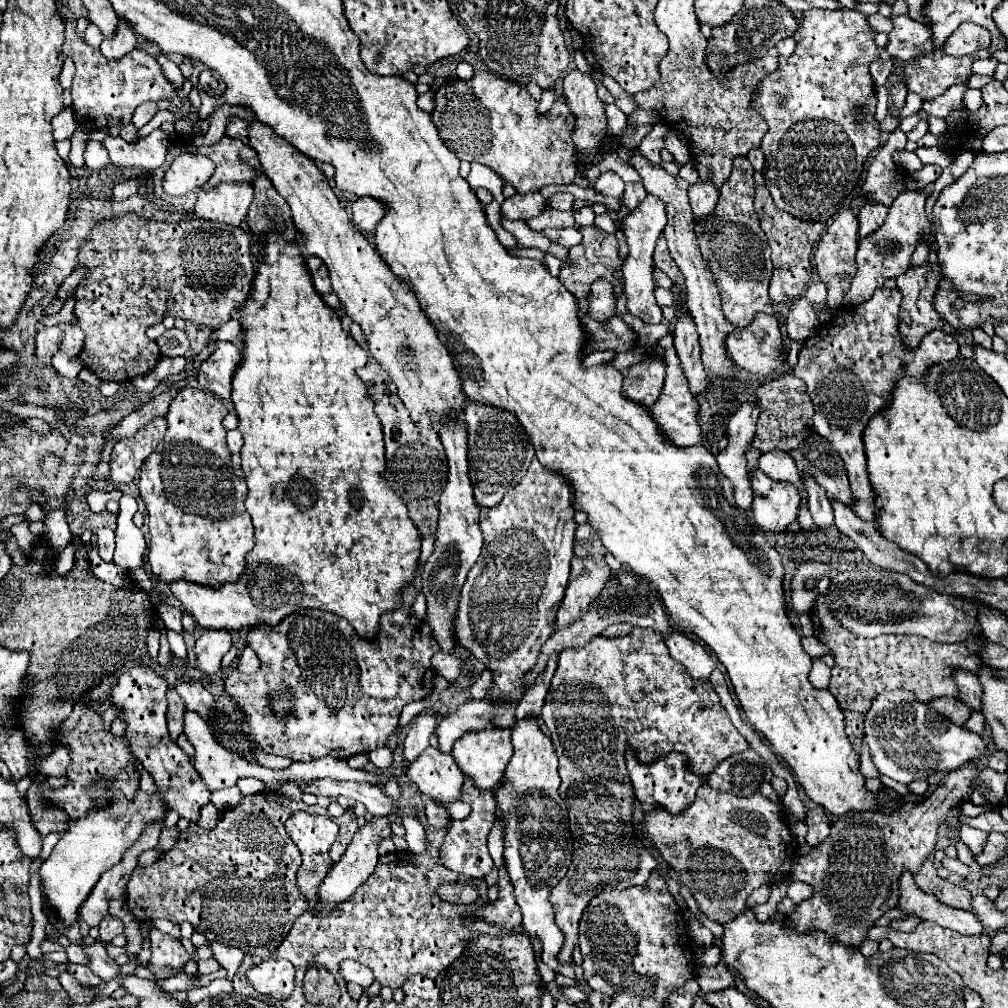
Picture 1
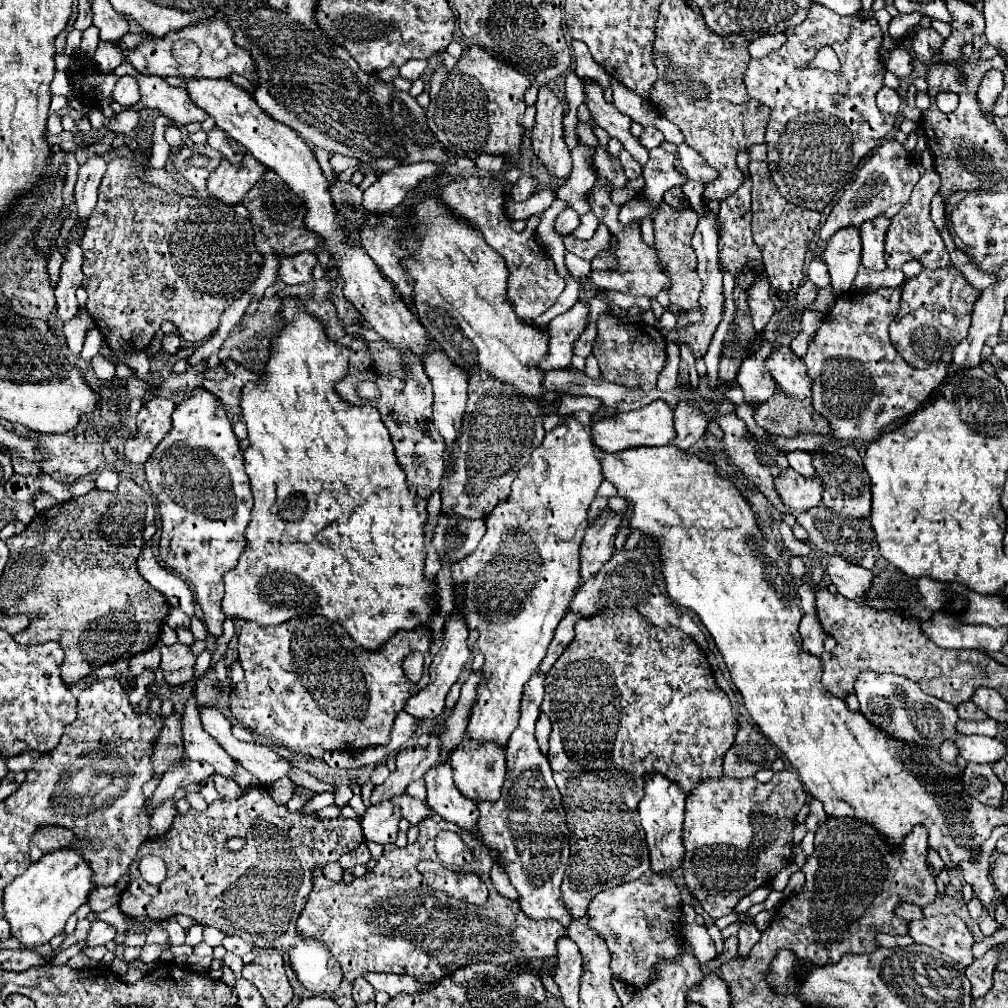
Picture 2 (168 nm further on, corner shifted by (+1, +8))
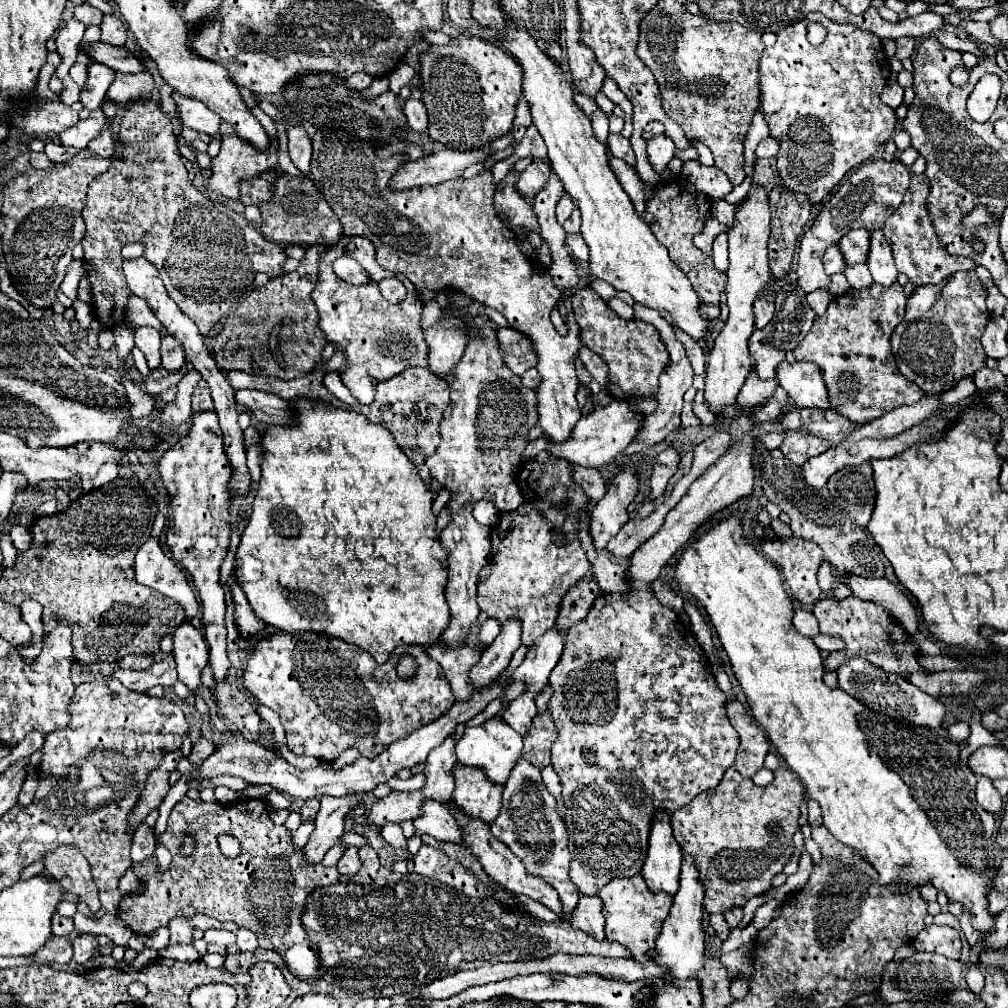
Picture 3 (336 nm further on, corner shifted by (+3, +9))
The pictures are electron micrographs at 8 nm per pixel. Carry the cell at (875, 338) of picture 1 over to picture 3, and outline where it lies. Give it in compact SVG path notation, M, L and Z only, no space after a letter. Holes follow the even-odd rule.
M872 283L868 289L850 289L830 301L828 311L816 317L812 331L794 349L796 361L812 361L820 367L830 409L852 423L870 423L896 407L916 403L924 395L916 383L898 371L890 351L890 335L902 321L904 307L906 295L900 283L890 287Z

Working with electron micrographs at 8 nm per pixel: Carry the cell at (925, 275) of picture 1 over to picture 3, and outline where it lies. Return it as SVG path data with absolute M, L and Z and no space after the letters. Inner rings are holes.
M958 271L944 283L916 287L908 297L902 323L890 337L898 369L926 393L944 391L964 375L974 375L984 367L986 353L980 345L980 337L988 319L986 289L974 271Z

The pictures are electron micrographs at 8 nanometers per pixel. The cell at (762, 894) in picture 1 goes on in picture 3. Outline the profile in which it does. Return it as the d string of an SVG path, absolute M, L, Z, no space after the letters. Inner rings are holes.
M732 907L732 909L728 909L728 911L724 913L724 919L726 919L726 923L728 923L730 929L734 929L734 927L742 921L742 917L744 917L742 907Z

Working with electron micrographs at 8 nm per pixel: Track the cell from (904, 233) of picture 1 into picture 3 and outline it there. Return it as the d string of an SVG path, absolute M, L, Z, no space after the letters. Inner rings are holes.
M924 173L920 175L912 175L910 187L904 195L902 205L894 211L894 215L888 217L888 221L884 223L882 231L884 237L888 239L892 253L894 253L894 261L896 261L896 269L904 275L908 275L908 279L914 285L928 285L928 283L940 283L946 277L950 277L956 271L968 271L974 269L976 265L972 263L972 259L966 257L952 257L946 253L946 249L940 245L930 215L926 211L926 197L930 193L930 181Z

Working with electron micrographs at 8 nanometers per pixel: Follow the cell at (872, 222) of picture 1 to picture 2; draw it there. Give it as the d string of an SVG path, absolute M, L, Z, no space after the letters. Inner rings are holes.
M878 216L866 224L860 226L862 234L862 264L872 270L886 270L884 260L884 238L886 230L890 226L890 220L884 216Z

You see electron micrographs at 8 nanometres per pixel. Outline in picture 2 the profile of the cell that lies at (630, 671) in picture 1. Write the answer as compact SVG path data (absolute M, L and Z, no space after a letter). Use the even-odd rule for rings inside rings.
M610 608L594 614L592 618L584 618L576 624L576 638L568 644L568 648L562 652L562 656L556 660L556 664L550 668L546 674L546 696L542 702L542 712L546 712L552 720L552 734L550 734L550 752L548 760L554 772L556 786L562 794L562 806L566 810L566 820L570 828L570 864L566 868L566 876L562 882L562 898L566 906L570 908L572 916L584 916L588 910L590 900L600 892L606 890L608 886L618 886L628 880L640 878L648 868L650 868L650 856L648 856L648 846L644 840L644 832L640 826L640 816L638 816L638 802L644 796L644 780L650 774L662 774L676 782L684 794L690 794L692 788L696 788L702 780L706 778L722 778L722 756L730 750L734 744L734 736L738 732L738 726L734 722L734 714L730 708L730 700L726 694L716 686L714 672L710 668L710 662L702 648L690 640L684 632L678 632L678 628L654 628L642 614L638 614L634 608Z

